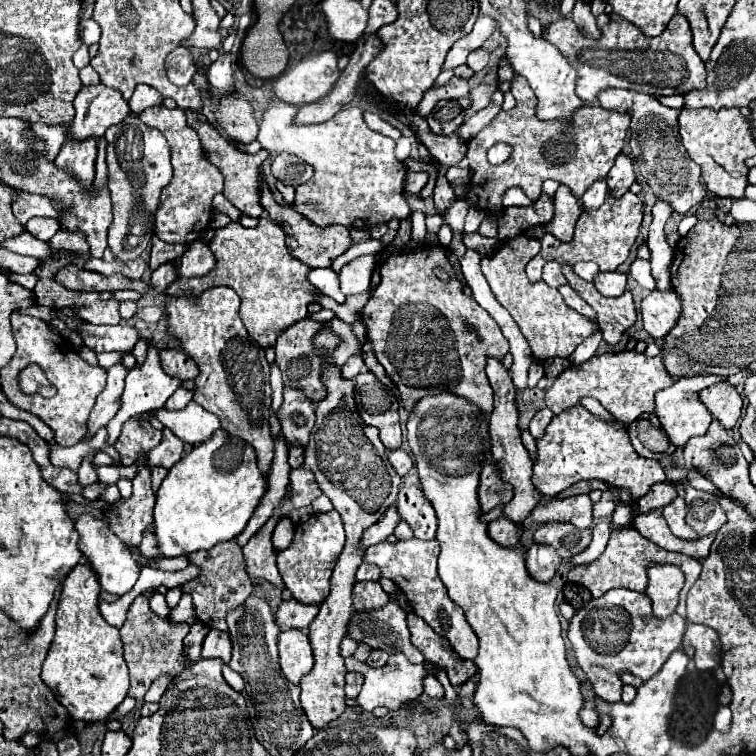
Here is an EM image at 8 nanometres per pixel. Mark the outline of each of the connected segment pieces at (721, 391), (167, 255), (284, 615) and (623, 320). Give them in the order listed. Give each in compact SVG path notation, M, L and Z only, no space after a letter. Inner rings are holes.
M727 381L715 383L707 389L703 389L701 401L711 411L711 415L717 417L717 421L727 429L731 429L737 423L737 419L741 415L741 407L743 407L743 401L741 401L737 389L733 385L729 385Z
M153 233L153 237L151 237L151 243L150 271L154 271L163 263L180 258L188 247L188 245L183 244L167 244L161 241L155 233Z
M297 599L281 601L275 613L275 621L281 629L307 629L311 619L315 619L319 607L299 603Z
M563 265L563 273L565 273L569 285L597 311L605 343L617 345L621 341L621 335L629 327L633 327L637 321L637 313L635 313L635 305L633 305L633 293L627 289L621 297L605 297L595 289L593 283L577 277L573 273L571 265Z

